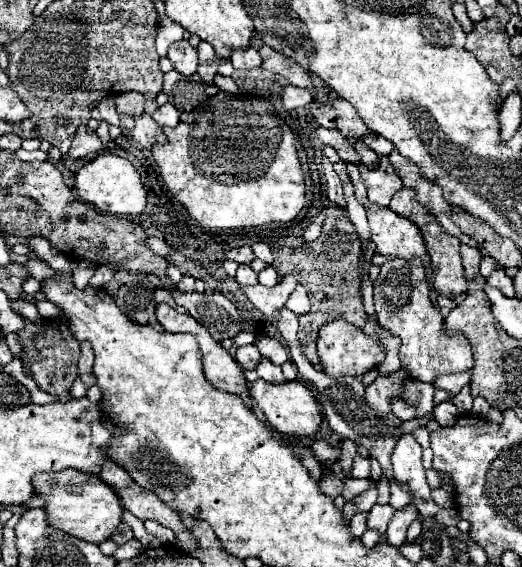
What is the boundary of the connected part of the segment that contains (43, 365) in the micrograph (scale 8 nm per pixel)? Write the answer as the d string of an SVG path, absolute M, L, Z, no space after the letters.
M24 318L24 328L16 332L16 336L22 346L20 360L24 364L24 372L30 378L34 378L34 382L38 384L42 392L48 392L56 396L60 402L66 402L70 398L70 388L74 384L74 378L78 376L78 358L80 358L80 342L74 340L74 336L68 332L66 320L64 318L54 318L54 320L42 318L32 324L30 320Z

